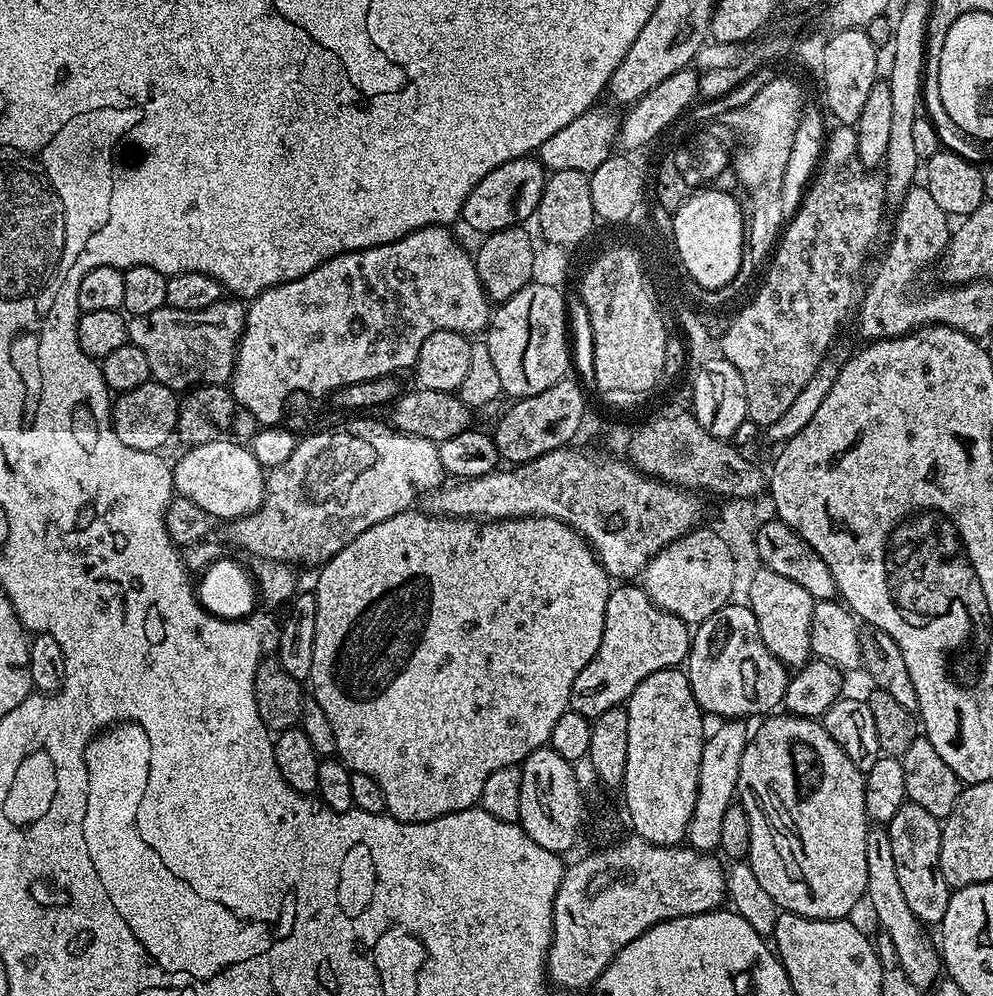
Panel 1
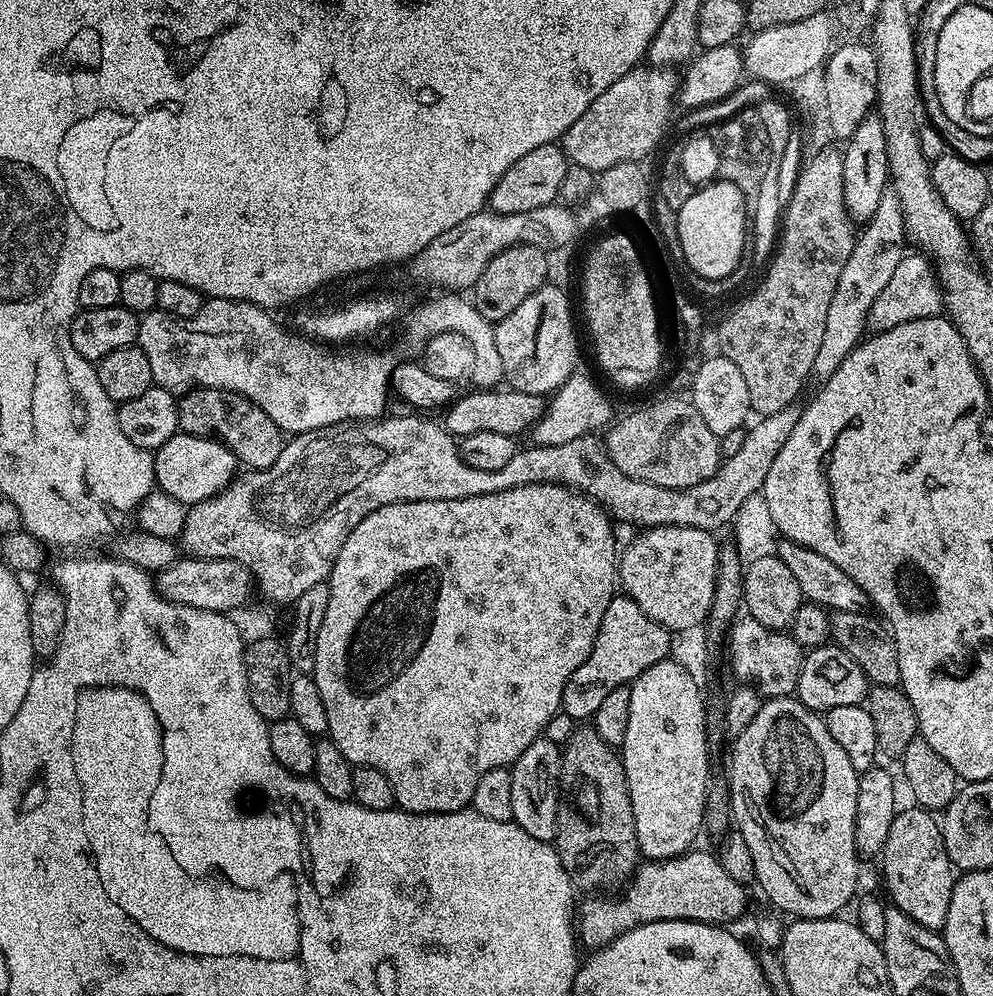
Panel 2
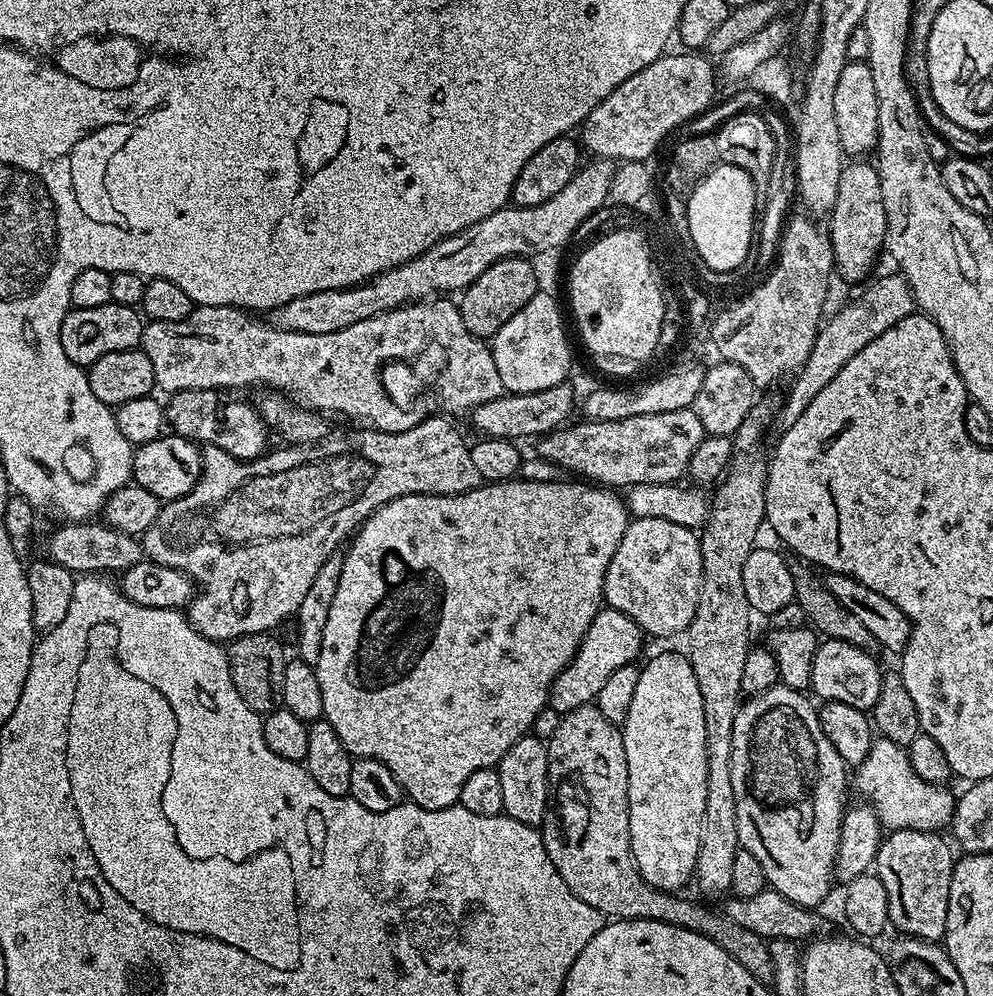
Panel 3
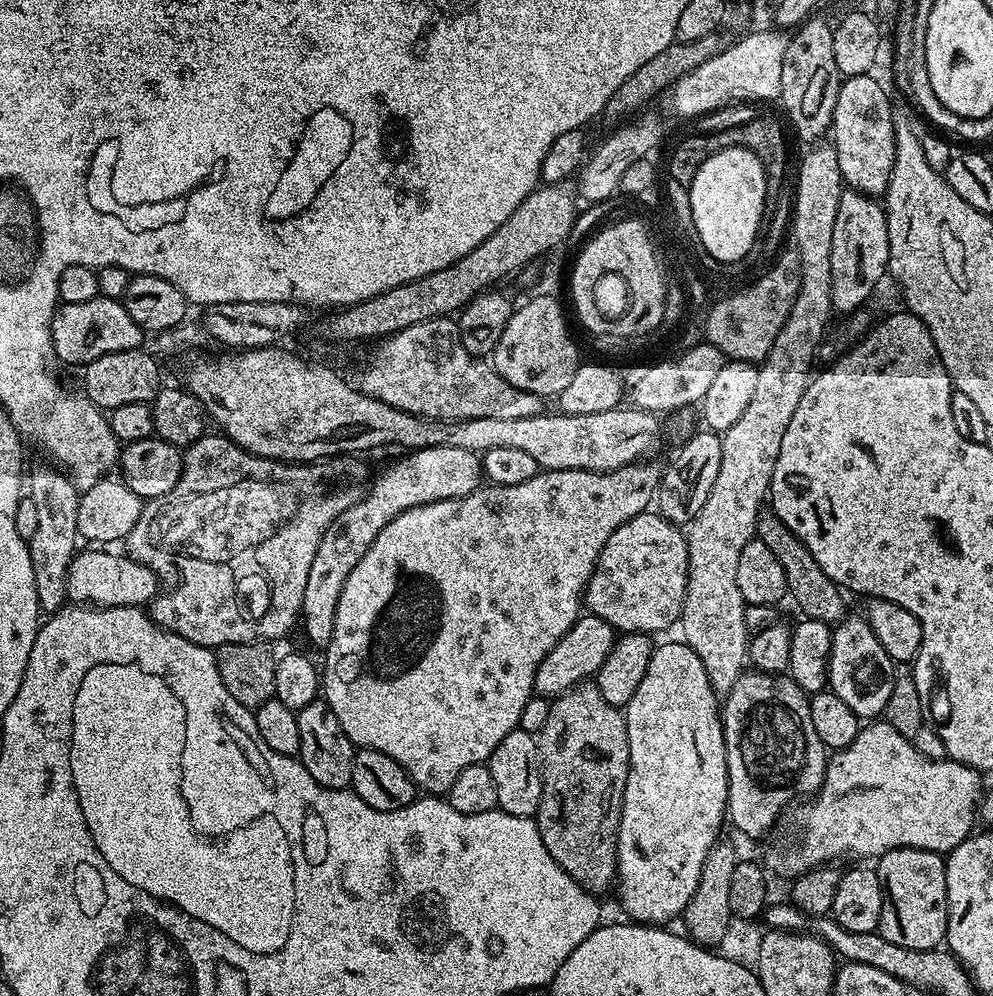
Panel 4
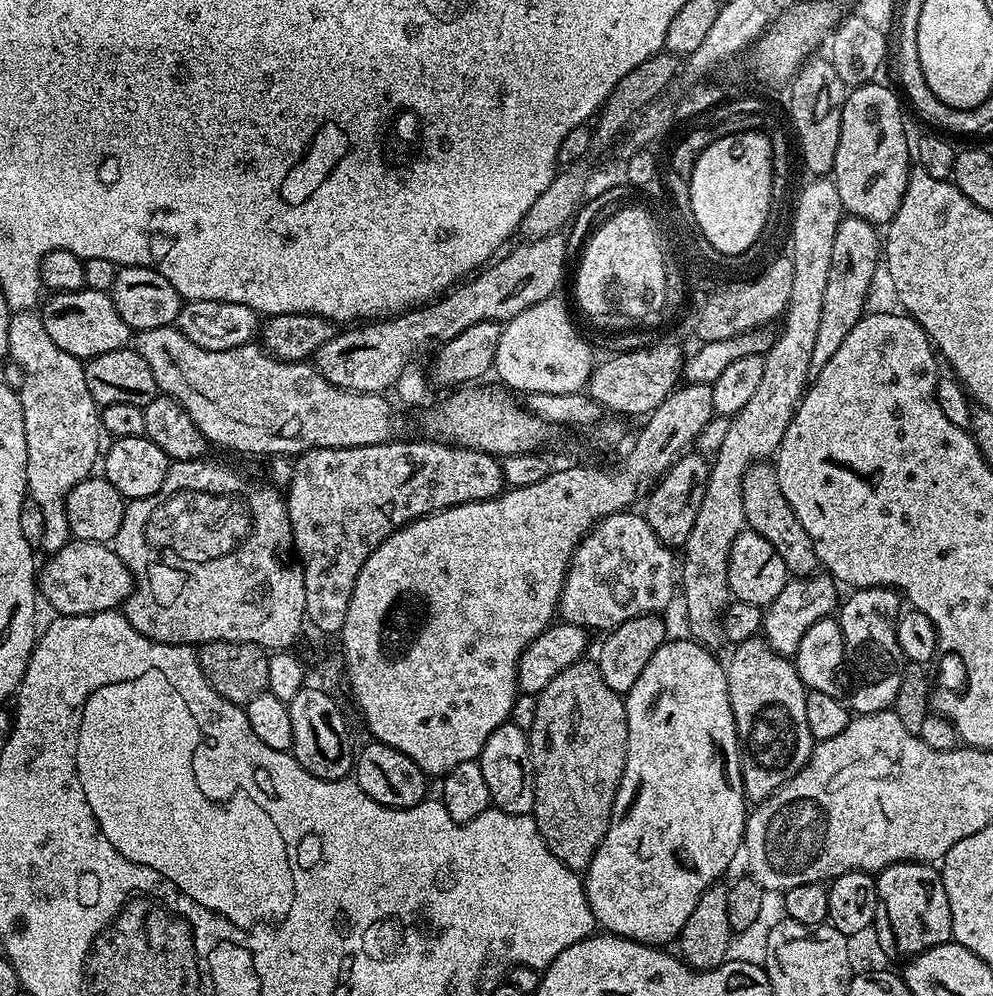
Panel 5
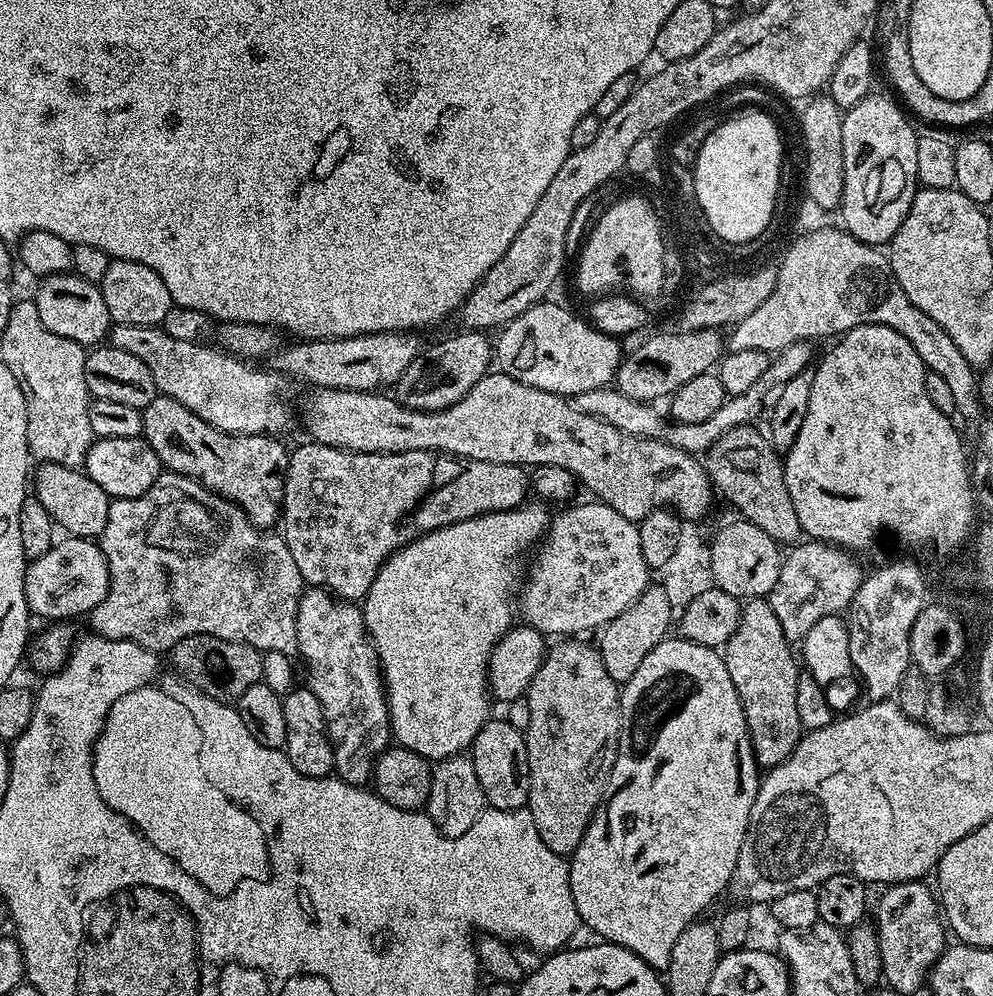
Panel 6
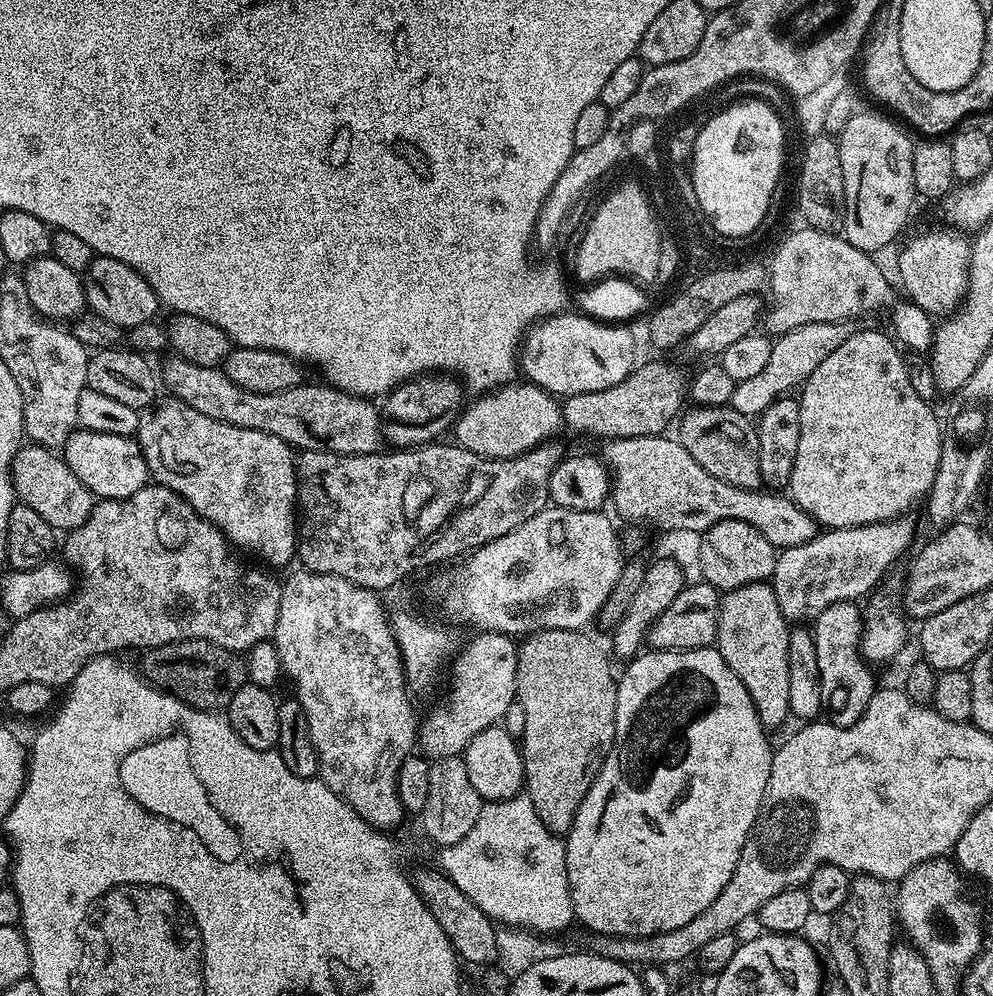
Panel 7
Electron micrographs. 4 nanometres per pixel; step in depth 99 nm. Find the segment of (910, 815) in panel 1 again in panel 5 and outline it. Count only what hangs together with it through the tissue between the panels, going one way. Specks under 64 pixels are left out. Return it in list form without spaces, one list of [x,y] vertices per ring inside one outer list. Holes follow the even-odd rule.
[[[914,860],[891,864],[876,876],[876,893],[878,906],[874,933],[886,955],[911,958],[952,940],[950,902],[946,898],[946,886],[940,877],[939,867]]]

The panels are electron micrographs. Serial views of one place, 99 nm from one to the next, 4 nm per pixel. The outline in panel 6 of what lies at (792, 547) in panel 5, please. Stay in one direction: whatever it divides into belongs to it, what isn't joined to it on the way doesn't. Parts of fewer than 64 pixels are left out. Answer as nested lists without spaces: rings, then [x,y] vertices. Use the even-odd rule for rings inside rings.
[[[743,424],[718,438],[702,460],[704,471],[713,489],[720,492],[737,508],[739,515],[749,520],[758,530],[766,530],[781,546],[792,546],[801,539],[798,514],[794,514],[794,502],[790,502],[790,490],[786,490],[784,461],[771,440],[752,424]]]

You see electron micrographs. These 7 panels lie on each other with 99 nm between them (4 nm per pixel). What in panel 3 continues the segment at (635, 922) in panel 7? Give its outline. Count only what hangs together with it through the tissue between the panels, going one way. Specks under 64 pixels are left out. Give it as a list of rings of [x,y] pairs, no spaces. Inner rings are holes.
[[[683,651],[660,652],[648,665],[640,668],[638,687],[634,699],[630,701],[630,714],[626,714],[622,725],[624,745],[626,746],[626,766],[628,767],[628,813],[630,814],[630,846],[634,862],[642,878],[652,888],[662,892],[675,893],[684,883],[693,879],[698,858],[698,846],[702,834],[702,814],[706,814],[706,718],[702,715],[702,690],[698,690],[698,678],[694,678],[692,664]]]

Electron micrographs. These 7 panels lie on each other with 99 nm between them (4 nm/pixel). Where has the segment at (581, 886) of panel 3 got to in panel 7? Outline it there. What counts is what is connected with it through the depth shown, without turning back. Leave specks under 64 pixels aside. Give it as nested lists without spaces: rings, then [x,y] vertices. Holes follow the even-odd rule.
[[[551,628],[525,635],[518,648],[520,661],[516,694],[522,710],[526,710],[526,730],[522,737],[524,788],[530,802],[534,802],[534,810],[538,810],[538,818],[542,818],[548,829],[557,834],[566,834],[570,830],[574,814],[578,814],[582,798],[586,798],[594,778],[600,773],[614,738],[614,668],[612,664],[606,668],[600,665],[596,651],[601,645],[584,634],[571,628]]]

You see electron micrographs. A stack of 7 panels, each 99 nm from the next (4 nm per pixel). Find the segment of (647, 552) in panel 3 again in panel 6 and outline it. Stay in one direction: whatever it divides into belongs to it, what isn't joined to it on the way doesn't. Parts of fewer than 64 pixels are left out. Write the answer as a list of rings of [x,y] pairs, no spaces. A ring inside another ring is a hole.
[[[573,503],[568,506],[573,508],[555,513],[555,517],[564,520],[564,536],[552,536],[545,532],[542,543],[535,549],[532,568],[526,572],[532,584],[525,580],[522,584],[522,588],[532,588],[532,622],[527,627],[543,632],[548,638],[572,638],[591,628],[603,629],[650,586],[650,569],[642,556],[637,525],[608,504],[591,503]]]

